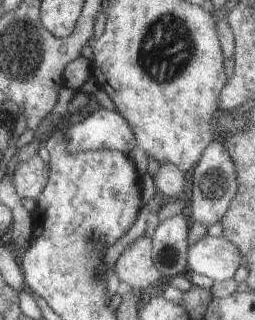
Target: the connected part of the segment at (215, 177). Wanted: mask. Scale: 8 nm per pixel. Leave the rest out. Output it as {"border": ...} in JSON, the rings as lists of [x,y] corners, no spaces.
{"border":[[[221,139],[210,143],[191,175],[191,217],[207,227],[221,222],[238,190],[238,173],[235,162]]]}

